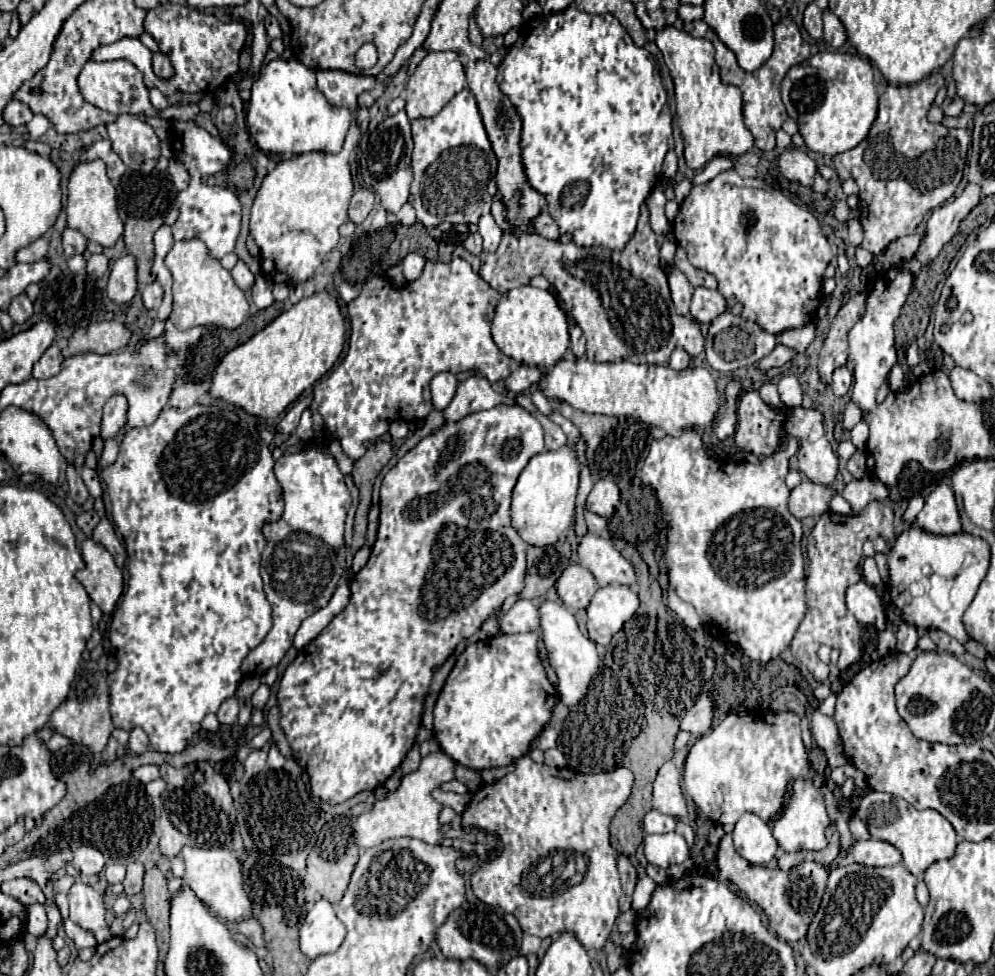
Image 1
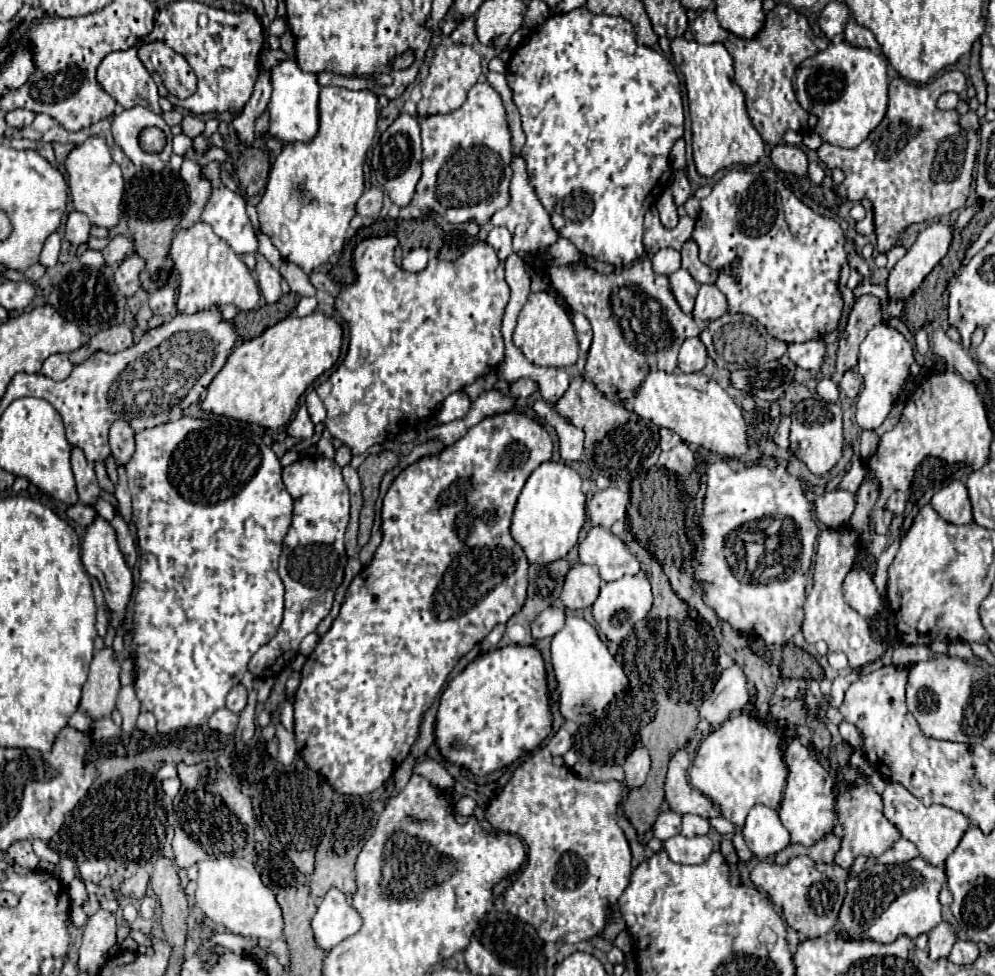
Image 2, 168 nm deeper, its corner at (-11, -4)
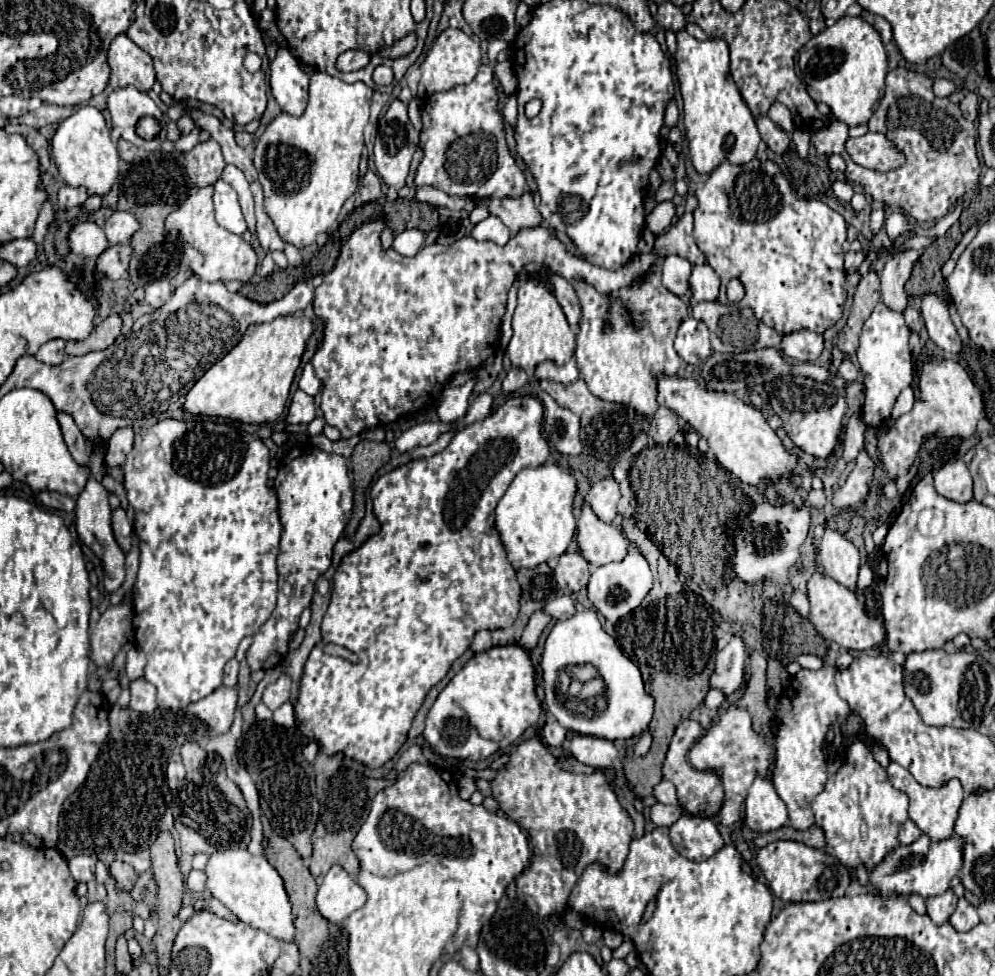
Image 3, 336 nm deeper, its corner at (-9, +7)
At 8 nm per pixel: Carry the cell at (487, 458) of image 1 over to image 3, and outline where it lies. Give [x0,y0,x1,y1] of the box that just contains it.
[294,397,550,767]

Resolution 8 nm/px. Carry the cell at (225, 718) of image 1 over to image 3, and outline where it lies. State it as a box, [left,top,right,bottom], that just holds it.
[224,657,238,687]

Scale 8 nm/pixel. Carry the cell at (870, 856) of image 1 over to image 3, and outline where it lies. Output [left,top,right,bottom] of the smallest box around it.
[900,821,922,845]

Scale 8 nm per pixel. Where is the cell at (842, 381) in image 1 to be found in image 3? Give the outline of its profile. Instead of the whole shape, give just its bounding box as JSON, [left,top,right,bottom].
[838,357,858,383]

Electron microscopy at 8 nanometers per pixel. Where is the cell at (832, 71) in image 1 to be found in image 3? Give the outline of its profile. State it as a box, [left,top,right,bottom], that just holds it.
[798,17,888,127]

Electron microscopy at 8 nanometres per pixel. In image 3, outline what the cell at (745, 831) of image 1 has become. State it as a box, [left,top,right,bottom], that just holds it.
[746,777,788,833]

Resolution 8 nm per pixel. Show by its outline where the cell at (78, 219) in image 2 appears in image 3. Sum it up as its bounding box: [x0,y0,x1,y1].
[58,185,88,209]

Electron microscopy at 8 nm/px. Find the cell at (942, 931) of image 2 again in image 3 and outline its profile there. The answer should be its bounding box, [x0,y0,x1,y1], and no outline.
[926,889,956,925]

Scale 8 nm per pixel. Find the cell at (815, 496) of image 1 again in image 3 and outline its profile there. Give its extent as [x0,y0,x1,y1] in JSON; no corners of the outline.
[832,449,874,509]

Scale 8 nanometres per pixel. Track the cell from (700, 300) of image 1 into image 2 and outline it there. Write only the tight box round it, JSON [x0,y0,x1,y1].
[694,284,728,322]

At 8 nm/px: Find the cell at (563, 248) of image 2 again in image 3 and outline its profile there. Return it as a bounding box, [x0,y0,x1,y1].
[314,221,658,437]

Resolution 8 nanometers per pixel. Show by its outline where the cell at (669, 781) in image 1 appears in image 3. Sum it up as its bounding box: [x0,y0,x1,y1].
[662,719,724,817]

